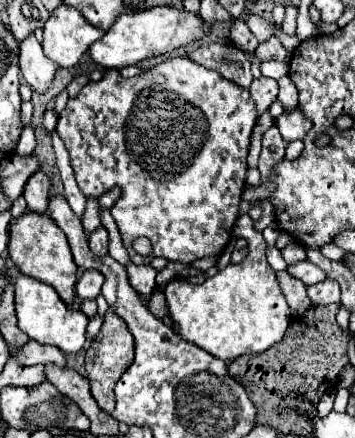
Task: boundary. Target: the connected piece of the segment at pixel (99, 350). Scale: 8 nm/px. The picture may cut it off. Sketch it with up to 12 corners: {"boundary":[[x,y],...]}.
{"boundary":[[109,307],[87,349],[91,395],[105,413],[133,363],[133,337]]}

